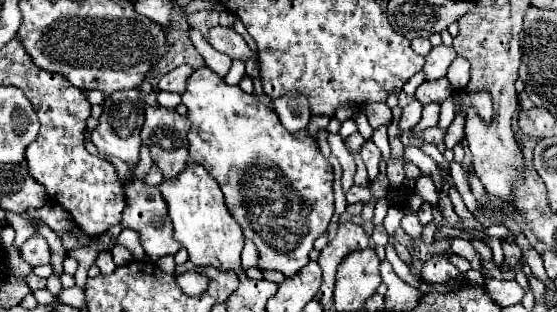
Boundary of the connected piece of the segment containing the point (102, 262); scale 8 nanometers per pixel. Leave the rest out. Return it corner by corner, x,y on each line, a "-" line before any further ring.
106,251
106,253
98,255
96,265
100,267
100,273
104,273
104,275
110,275
110,273
116,269
116,265
114,265
114,261
112,261
112,253
110,253
110,251

